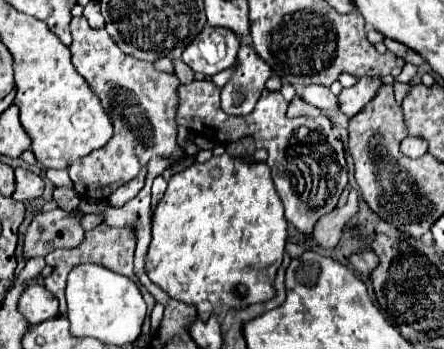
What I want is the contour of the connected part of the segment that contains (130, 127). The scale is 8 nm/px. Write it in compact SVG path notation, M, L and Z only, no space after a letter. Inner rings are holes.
M74 17L70 23L72 31L72 63L76 71L88 81L90 89L96 93L106 113L114 119L114 135L108 145L92 151L90 155L74 161L68 171L74 189L80 197L106 199L120 185L132 181L142 167L148 165L152 157L168 157L174 163L184 159L184 151L176 143L176 75L156 71L152 63L134 59L118 49L118 45L108 37L106 29L92 29L86 17Z

